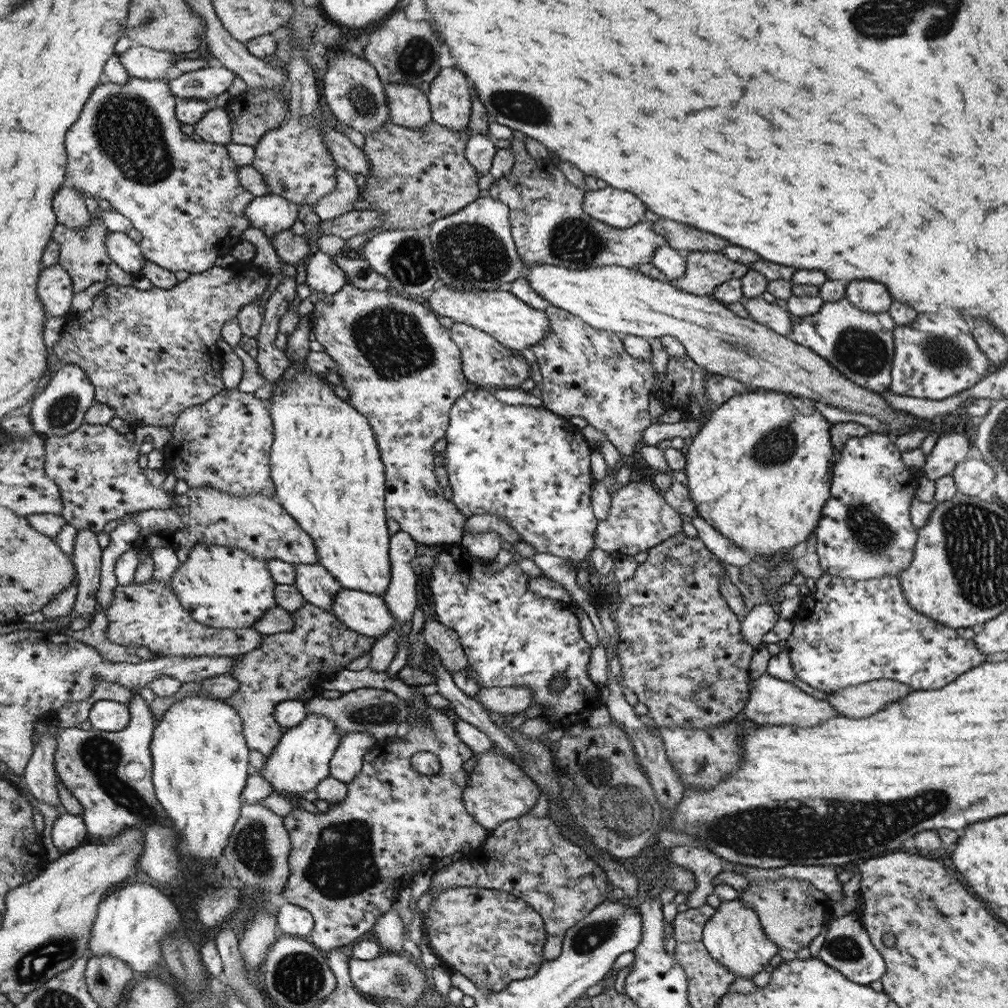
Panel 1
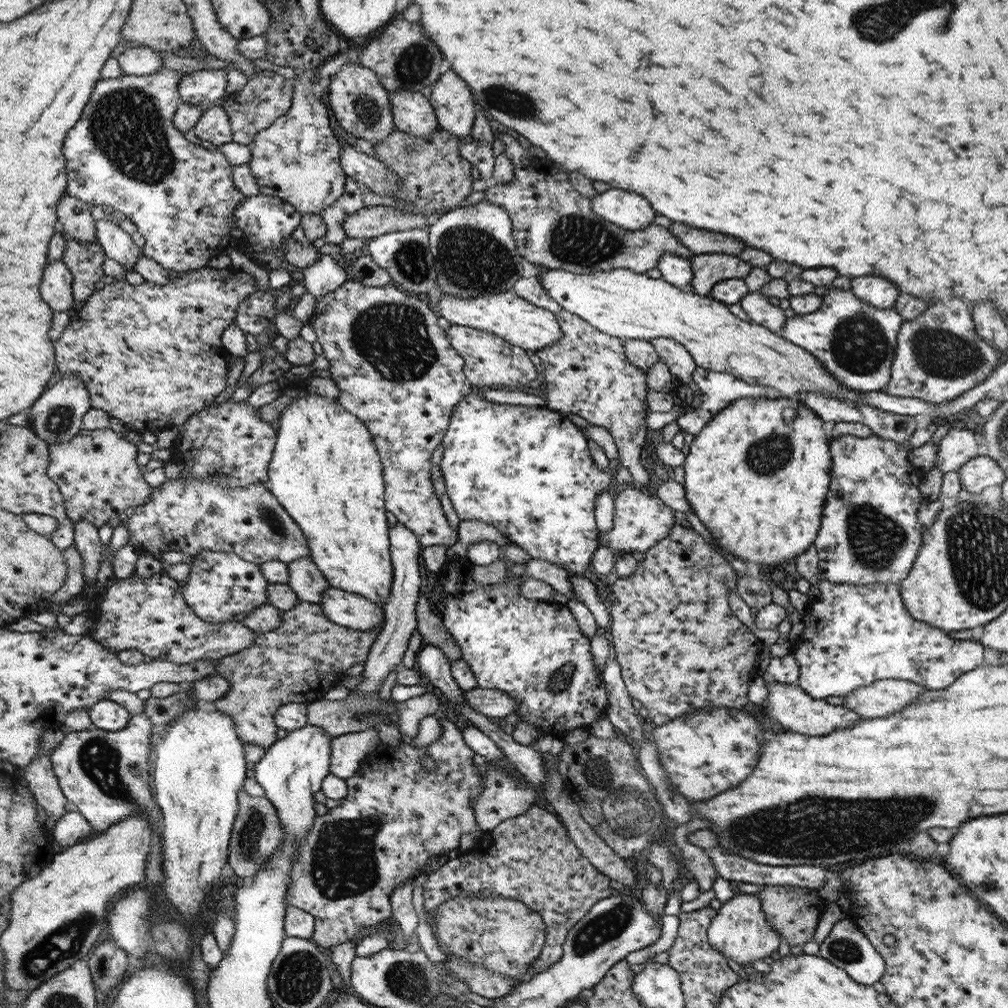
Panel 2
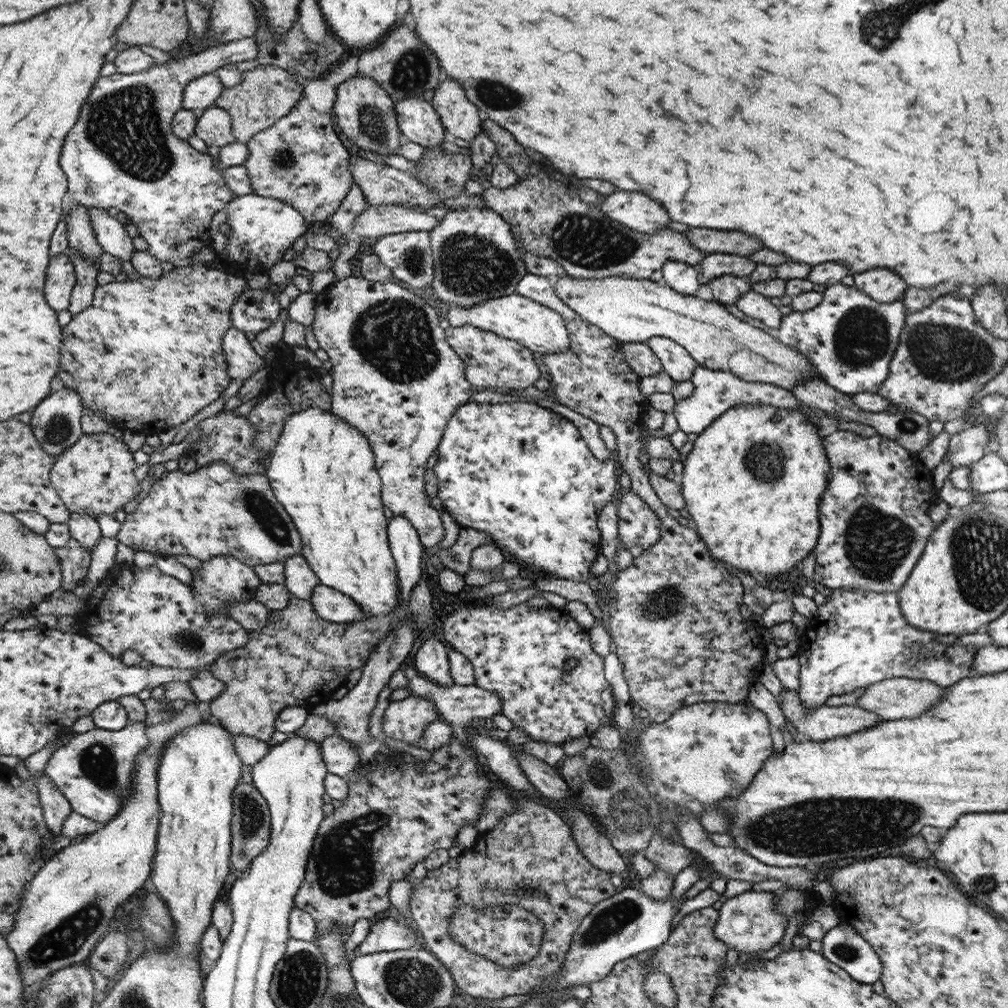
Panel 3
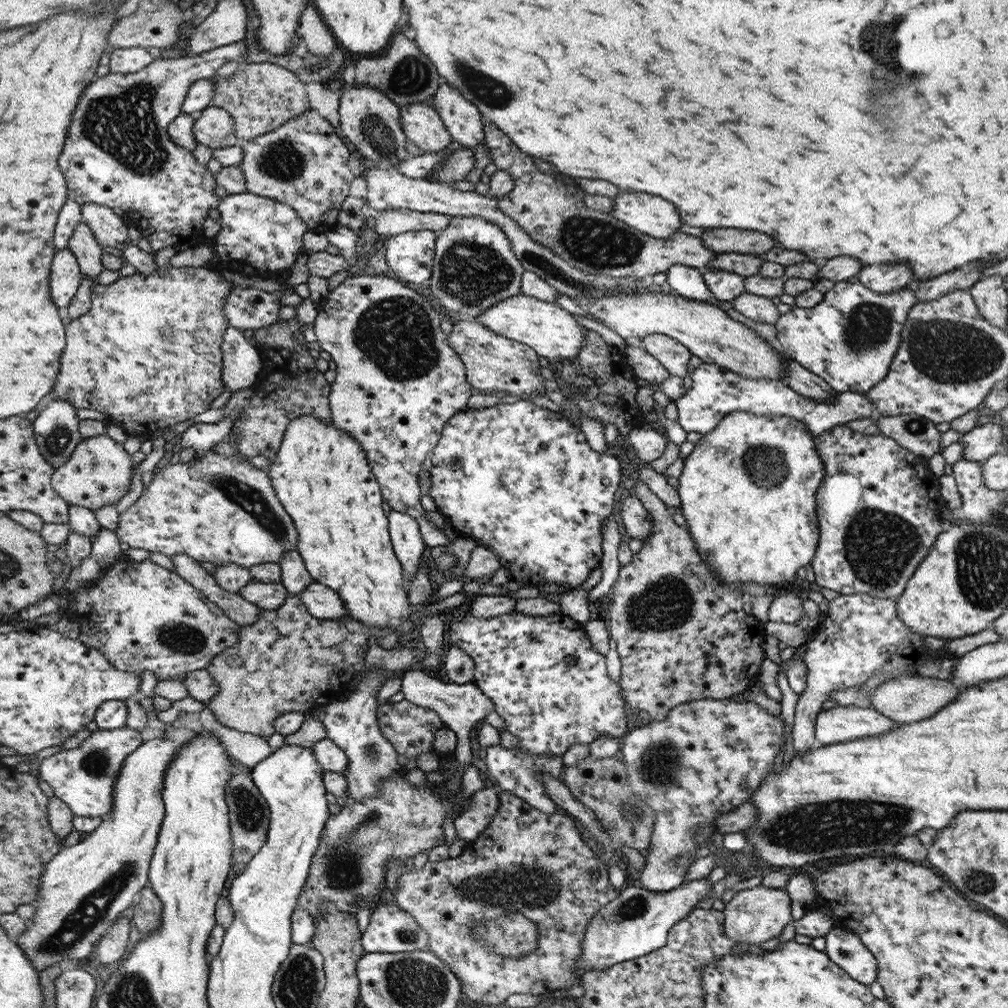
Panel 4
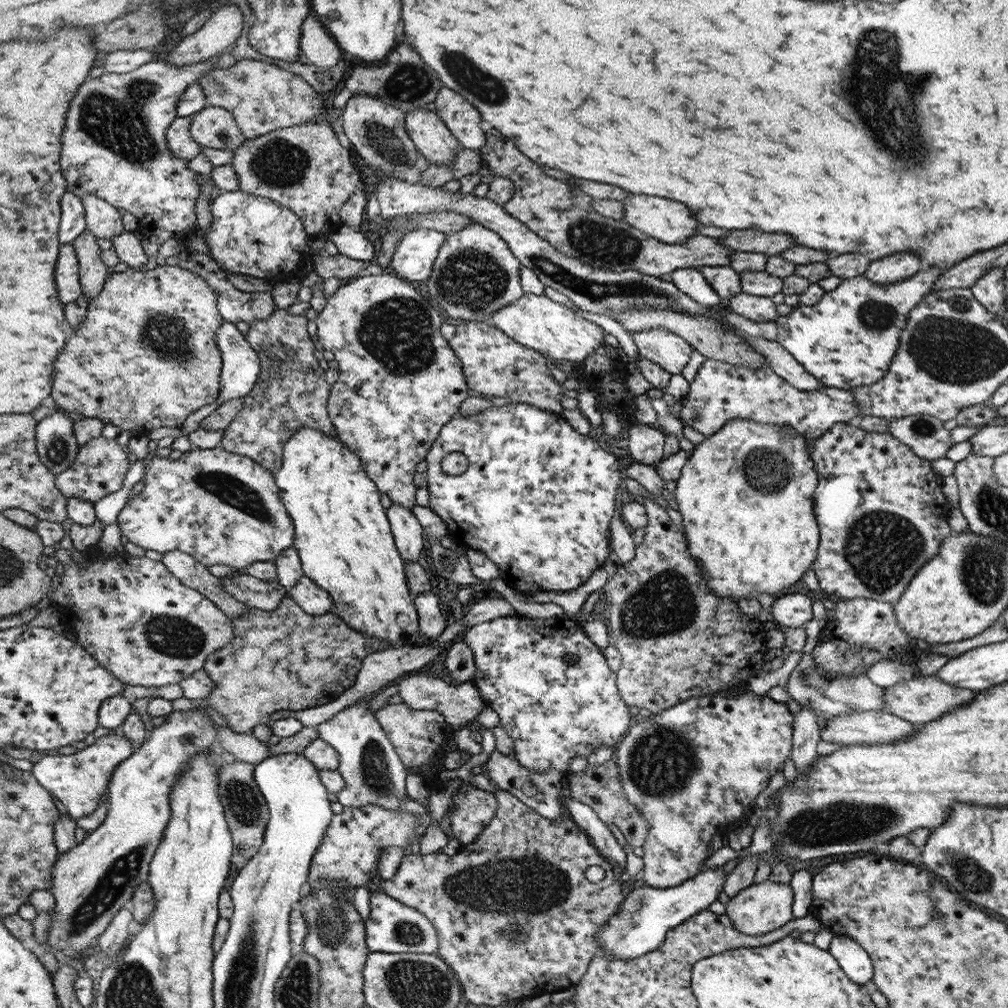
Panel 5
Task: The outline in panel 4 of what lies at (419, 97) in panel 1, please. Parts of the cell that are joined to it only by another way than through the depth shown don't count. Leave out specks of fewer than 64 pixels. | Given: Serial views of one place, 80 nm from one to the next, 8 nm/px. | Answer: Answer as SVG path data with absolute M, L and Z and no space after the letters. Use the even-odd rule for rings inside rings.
M415 102L400 109L405 135L424 153L438 153L448 146L455 146L440 113L431 104Z

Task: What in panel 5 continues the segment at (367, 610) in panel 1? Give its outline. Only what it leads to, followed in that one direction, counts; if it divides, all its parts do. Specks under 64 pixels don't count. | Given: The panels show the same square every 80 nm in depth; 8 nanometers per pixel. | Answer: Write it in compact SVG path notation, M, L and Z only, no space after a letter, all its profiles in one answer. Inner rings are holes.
M302 575L302 578L288 589L288 596L311 615L334 613L332 596L306 575Z

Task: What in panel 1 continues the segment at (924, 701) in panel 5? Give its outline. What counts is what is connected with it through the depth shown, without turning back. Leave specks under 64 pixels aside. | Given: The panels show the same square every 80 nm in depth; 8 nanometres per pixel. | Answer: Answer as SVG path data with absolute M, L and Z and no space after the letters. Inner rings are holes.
M880 679L857 687L824 693L827 695L826 701L837 709L839 716L862 718L862 716L872 716L874 712L880 712L886 704L906 698L913 691L913 688L907 684Z

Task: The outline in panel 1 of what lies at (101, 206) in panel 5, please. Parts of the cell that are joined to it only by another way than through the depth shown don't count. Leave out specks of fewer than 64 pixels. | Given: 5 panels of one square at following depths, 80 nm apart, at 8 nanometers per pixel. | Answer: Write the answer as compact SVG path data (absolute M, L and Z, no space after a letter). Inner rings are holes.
M117 231L109 232L106 243L114 264L133 276L142 276L141 270L146 258L139 243L130 239L126 233Z

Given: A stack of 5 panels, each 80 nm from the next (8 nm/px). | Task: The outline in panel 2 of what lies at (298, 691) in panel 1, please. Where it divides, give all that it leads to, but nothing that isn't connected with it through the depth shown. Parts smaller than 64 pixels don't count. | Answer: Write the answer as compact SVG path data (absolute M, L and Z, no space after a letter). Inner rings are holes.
M299 599L296 606L287 611L281 611L281 625L277 629L265 632L257 633L257 638L254 640L254 644L248 648L242 649L241 651L235 652L234 654L222 657L217 660L217 674L224 676L226 680L232 684L229 688L228 694L224 695L221 699L214 701L215 710L217 712L225 712L234 721L235 728L237 729L237 735L241 737L241 741L245 743L252 743L264 747L266 750L270 748L274 743L277 742L276 732L279 729L276 723L276 714L281 705L288 703L310 703L318 698L323 697L324 692L328 688L340 685L345 679L346 670L354 664L365 664L366 659L369 658L369 652L371 647L376 643L378 635L382 627L372 627L371 629L363 631L362 629L351 629L348 627L343 627L342 625L336 624L334 621L330 620L328 616L322 612L322 607L320 604L311 603L310 601L305 601Z

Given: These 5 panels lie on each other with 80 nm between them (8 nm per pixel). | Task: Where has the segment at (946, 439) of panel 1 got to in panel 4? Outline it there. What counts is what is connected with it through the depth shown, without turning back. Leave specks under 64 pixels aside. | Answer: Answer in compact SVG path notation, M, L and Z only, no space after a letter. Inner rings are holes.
M998 424L976 426L962 435L961 440L956 443L964 445L963 459L976 462L988 460L988 457L997 453L998 448L1005 442L1003 426L998 426Z

